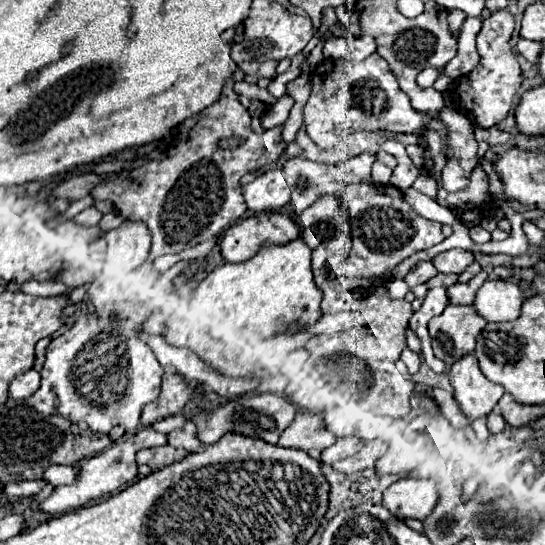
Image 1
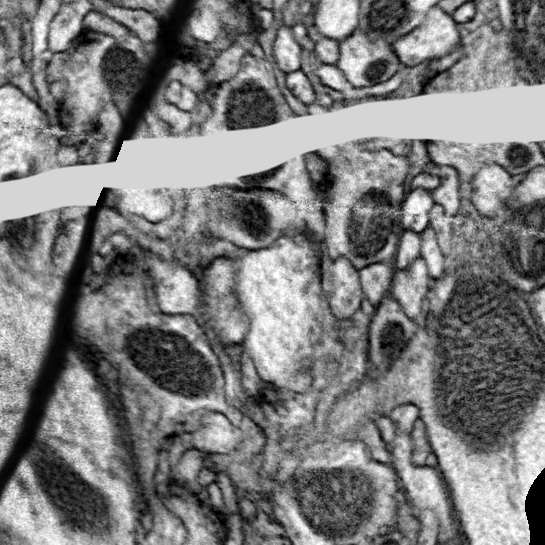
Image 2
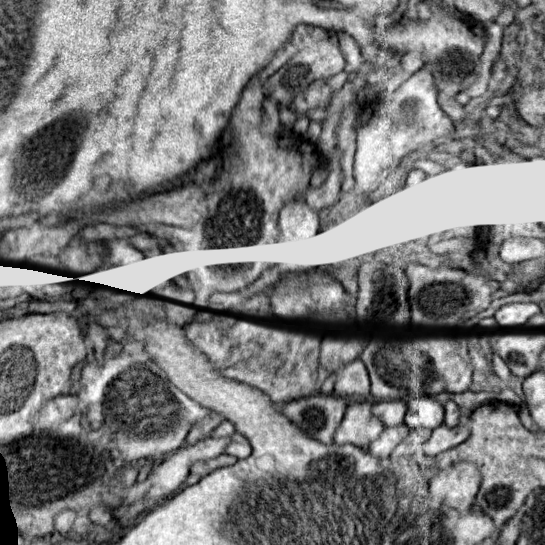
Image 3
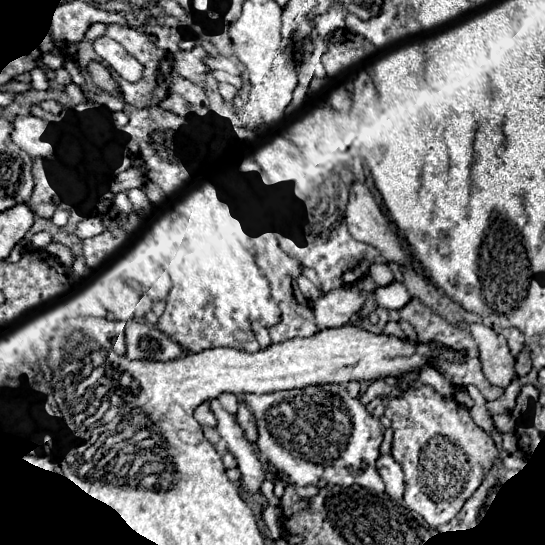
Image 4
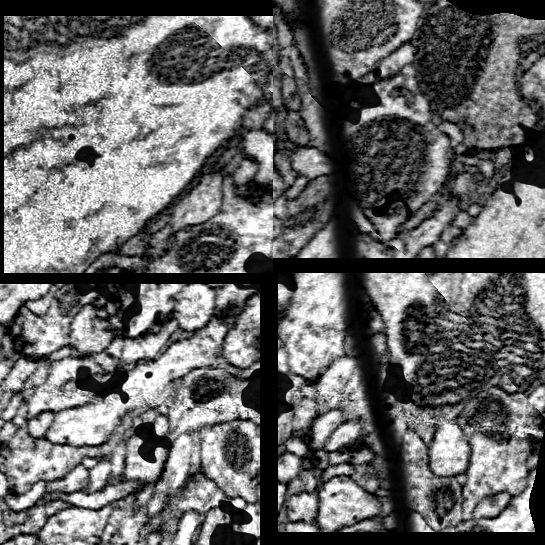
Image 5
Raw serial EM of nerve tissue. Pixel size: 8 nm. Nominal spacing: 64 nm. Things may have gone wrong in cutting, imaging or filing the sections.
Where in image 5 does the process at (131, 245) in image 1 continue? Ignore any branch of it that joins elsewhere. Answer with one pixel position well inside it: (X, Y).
(309, 161)

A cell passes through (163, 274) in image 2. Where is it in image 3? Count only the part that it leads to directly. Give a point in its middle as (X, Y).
(298, 227)

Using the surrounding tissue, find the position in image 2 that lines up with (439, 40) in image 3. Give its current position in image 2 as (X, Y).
(92, 78)

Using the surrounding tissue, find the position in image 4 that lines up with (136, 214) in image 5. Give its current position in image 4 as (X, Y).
(377, 155)

